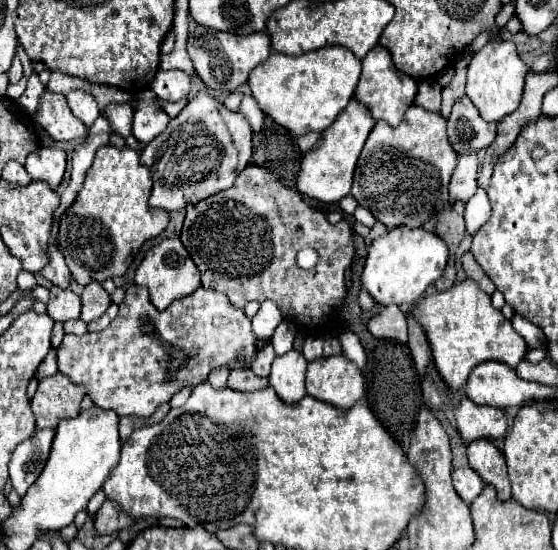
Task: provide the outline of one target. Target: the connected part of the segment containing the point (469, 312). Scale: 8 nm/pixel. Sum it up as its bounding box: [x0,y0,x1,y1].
[413,280,527,390]

